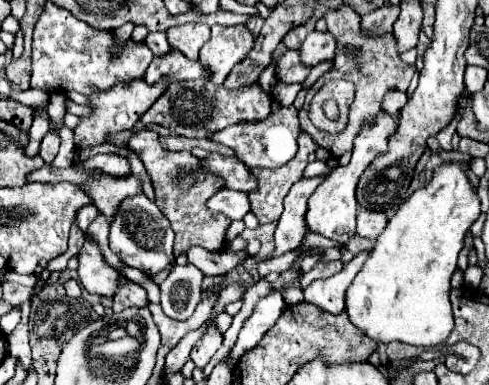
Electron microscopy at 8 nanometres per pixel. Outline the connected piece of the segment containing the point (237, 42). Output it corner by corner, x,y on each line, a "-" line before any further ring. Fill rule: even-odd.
231,25
211,27
211,39
207,45
203,45
199,53
199,61
211,69
211,81
215,85
221,85
235,63
239,63
247,53
251,51
255,43
253,33
247,29
247,25

